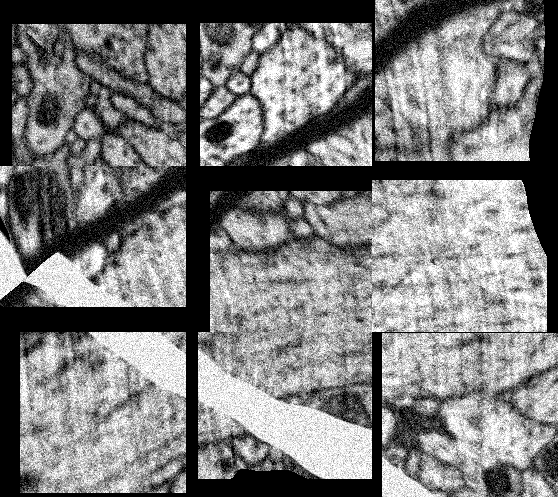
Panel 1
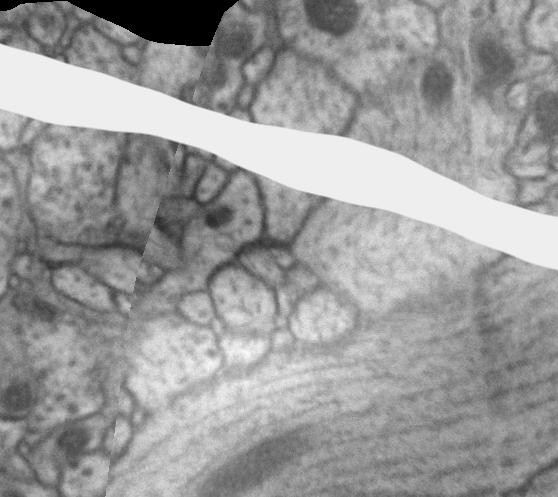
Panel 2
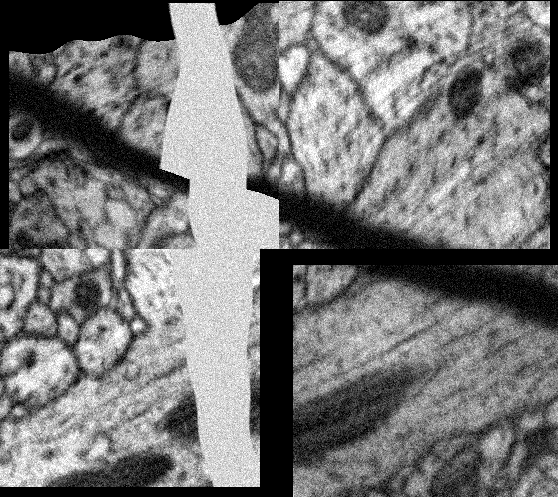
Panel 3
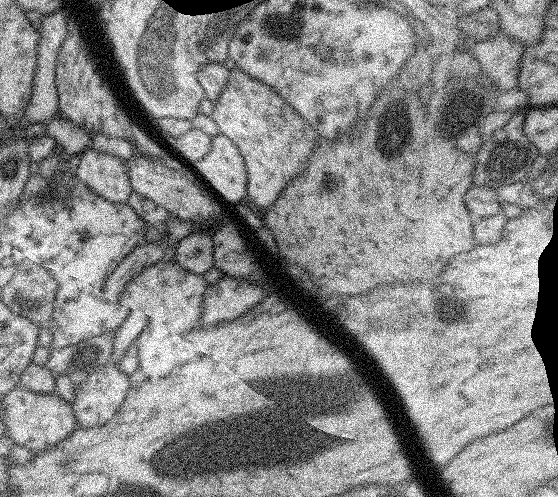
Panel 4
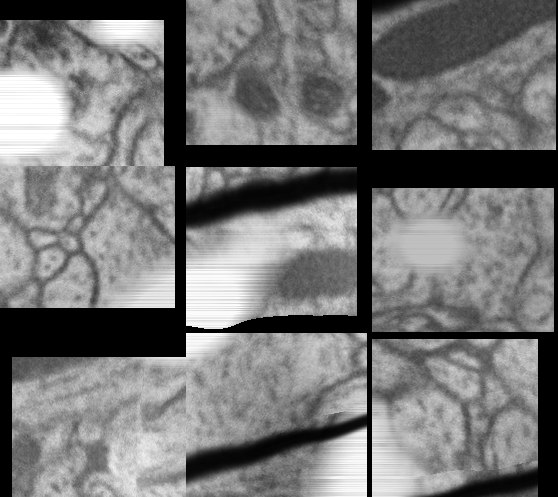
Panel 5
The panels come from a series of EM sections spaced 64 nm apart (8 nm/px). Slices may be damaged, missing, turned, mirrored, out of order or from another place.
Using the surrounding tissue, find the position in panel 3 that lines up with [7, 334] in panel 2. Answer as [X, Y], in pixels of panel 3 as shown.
[41, 186]

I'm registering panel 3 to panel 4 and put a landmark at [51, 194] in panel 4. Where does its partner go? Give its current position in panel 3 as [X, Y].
[63, 154]

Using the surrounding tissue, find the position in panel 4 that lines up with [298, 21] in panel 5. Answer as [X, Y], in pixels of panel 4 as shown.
[456, 37]

